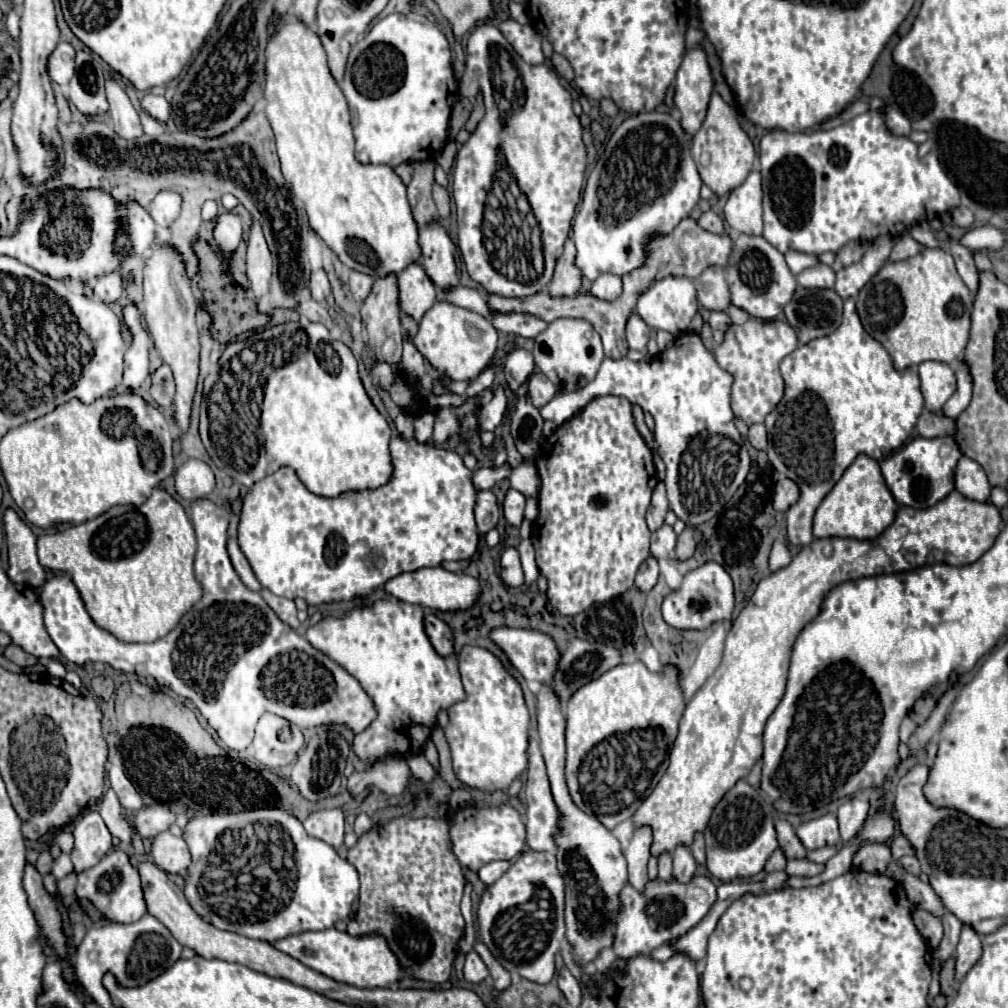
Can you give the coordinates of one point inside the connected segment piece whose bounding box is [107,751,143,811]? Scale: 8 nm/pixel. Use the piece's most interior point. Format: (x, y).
(127, 794)

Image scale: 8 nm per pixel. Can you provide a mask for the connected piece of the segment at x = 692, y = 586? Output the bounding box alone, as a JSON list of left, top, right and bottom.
[661,561,733,629]

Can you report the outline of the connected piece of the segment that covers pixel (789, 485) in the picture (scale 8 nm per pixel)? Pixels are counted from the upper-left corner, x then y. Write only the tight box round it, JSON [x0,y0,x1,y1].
[773,477,799,511]

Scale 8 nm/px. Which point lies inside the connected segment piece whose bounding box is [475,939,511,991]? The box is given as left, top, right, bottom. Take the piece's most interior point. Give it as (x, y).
(501, 978)

